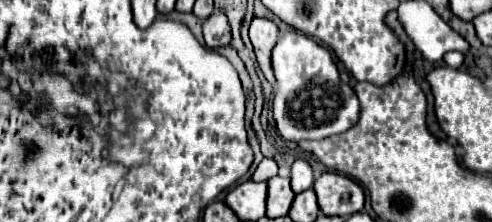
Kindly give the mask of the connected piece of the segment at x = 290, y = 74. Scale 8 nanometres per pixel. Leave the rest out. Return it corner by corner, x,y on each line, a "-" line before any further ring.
286,32
272,50
272,68
278,82
274,120
284,140
324,140
356,126
360,102
356,92
340,80
332,54
300,32

